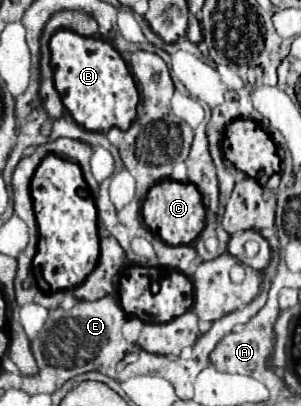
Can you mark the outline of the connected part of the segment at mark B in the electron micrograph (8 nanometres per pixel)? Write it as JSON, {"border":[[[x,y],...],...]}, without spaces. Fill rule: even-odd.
{"border":[[[59,30],[53,34],[49,50],[55,88],[63,98],[65,110],[79,126],[93,132],[109,132],[111,128],[125,130],[131,126],[137,116],[139,92],[125,60],[109,42]],[[123,114],[127,114],[127,118]]]}

